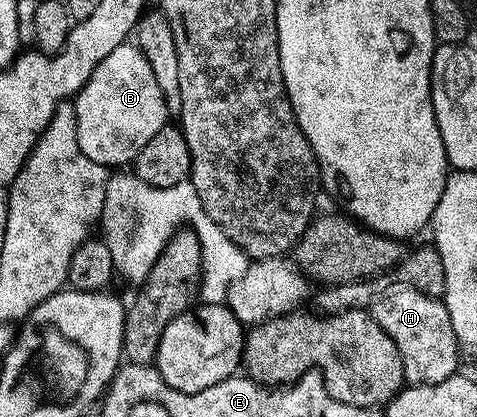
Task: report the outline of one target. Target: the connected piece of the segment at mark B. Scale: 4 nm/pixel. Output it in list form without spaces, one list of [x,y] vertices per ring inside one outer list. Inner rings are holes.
[[[134,43],[117,46],[93,70],[85,86],[73,98],[77,118],[77,146],[93,162],[115,170],[118,164],[130,165],[135,155],[169,122],[167,99],[157,86],[157,74]]]

